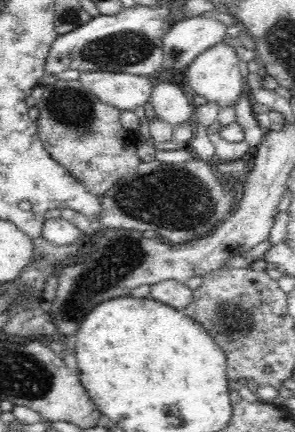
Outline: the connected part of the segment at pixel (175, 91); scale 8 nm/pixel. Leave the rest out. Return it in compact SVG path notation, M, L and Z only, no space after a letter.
M155 81L150 100L154 115L168 123L171 129L179 127L185 121L193 120L195 106L189 101L183 89L172 82Z

